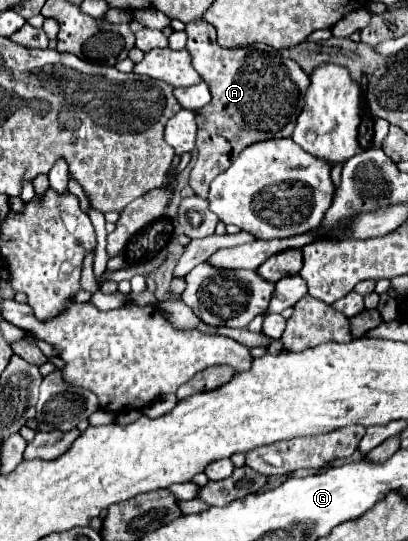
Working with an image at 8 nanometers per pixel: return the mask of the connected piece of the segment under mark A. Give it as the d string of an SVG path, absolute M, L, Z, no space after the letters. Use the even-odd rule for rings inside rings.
M204 20L198 22L188 22L186 24L186 50L192 56L192 66L200 74L200 78L208 84L212 100L208 106L196 110L196 124L198 124L198 162L192 168L190 174L190 186L196 192L196 196L206 198L208 196L208 184L212 182L214 176L218 176L234 158L250 144L270 140L270 138L290 138L292 130L296 126L296 118L302 112L304 106L304 94L310 86L308 76L300 66L288 58L282 58L280 52L276 52L270 46L264 44L254 44L248 48L236 48L236 50L224 50L216 42L216 30Z

